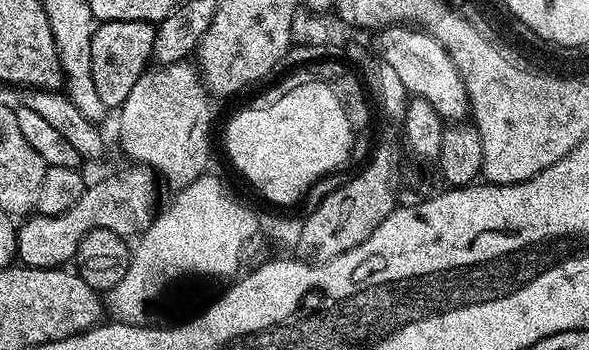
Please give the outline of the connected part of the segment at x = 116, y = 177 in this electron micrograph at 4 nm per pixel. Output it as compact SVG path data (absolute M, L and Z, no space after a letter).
M129 164L126 170L117 170L97 183L86 185L83 196L62 214L39 214L24 219L17 226L17 253L20 265L35 268L61 268L77 257L79 240L95 228L107 228L122 236L139 236L155 217L153 205L157 202L157 182L154 171L140 164Z

